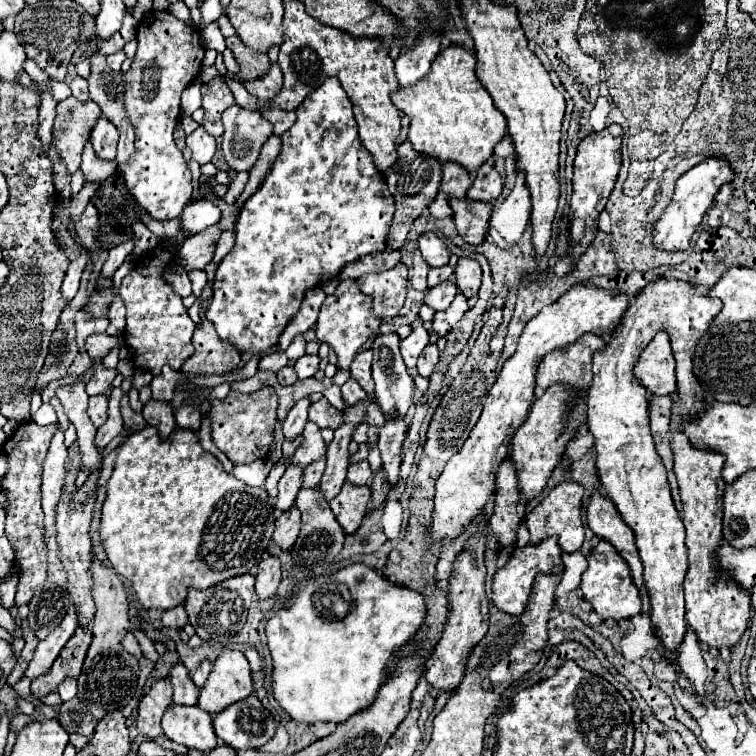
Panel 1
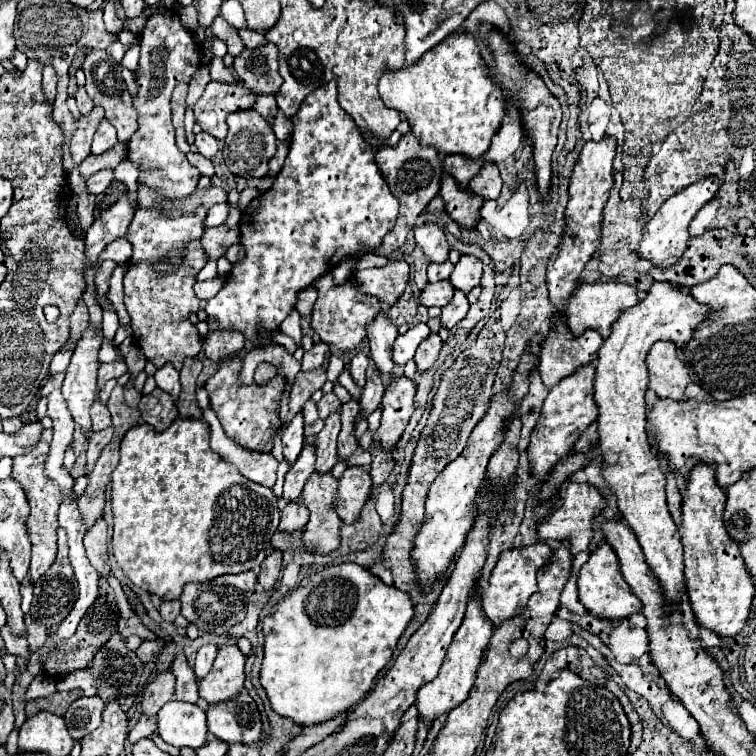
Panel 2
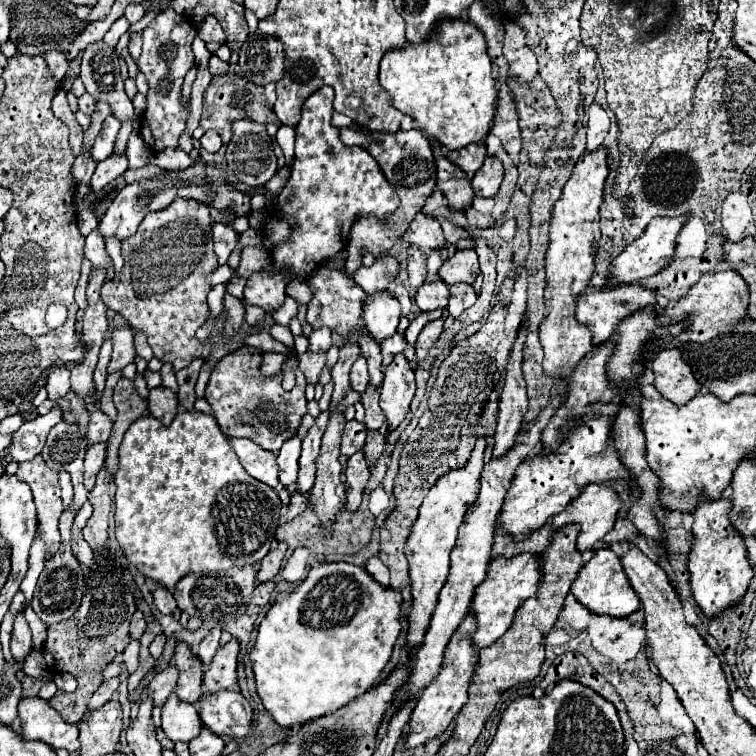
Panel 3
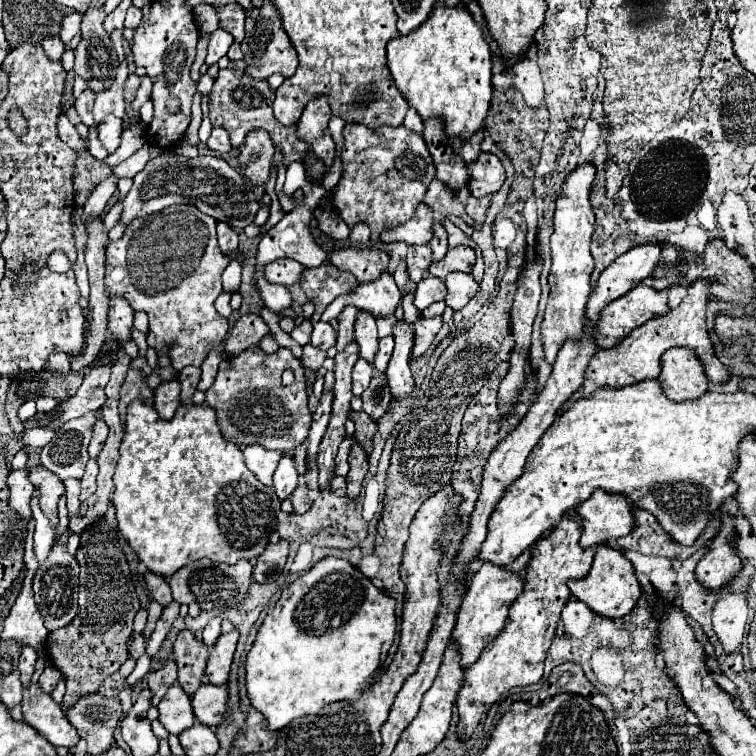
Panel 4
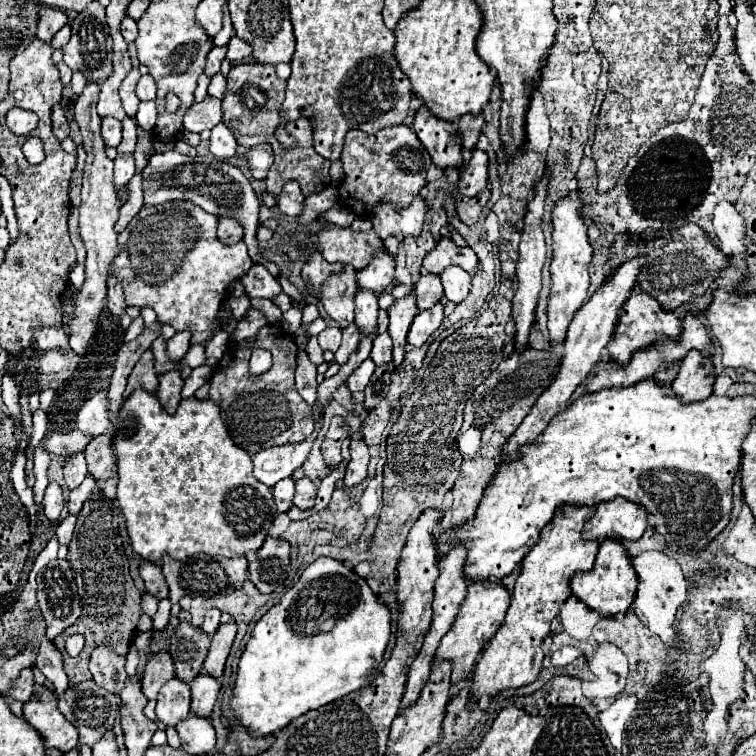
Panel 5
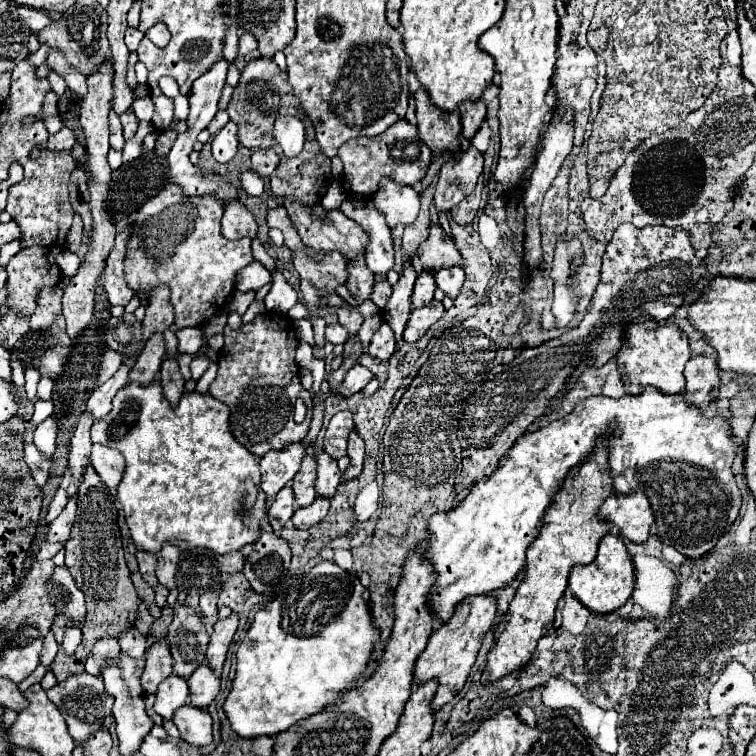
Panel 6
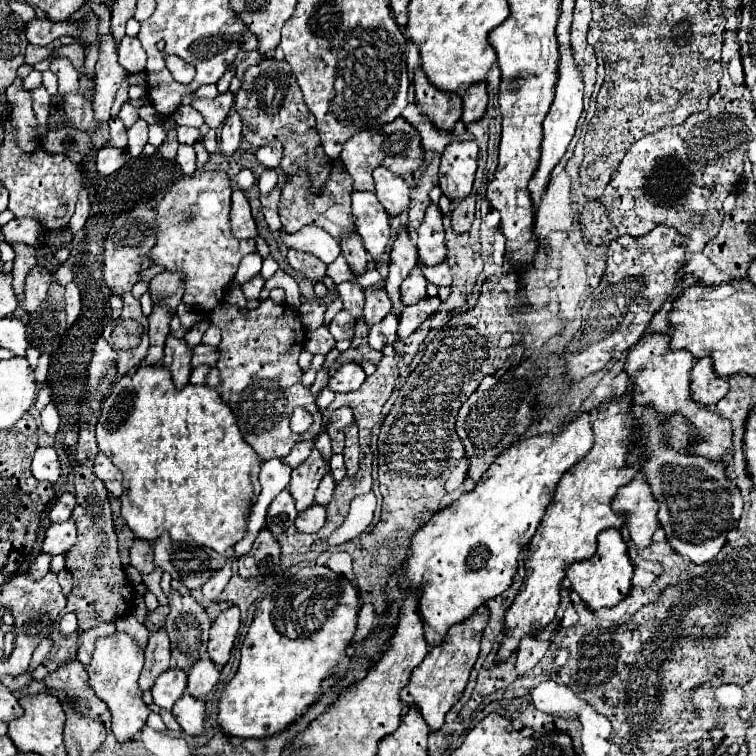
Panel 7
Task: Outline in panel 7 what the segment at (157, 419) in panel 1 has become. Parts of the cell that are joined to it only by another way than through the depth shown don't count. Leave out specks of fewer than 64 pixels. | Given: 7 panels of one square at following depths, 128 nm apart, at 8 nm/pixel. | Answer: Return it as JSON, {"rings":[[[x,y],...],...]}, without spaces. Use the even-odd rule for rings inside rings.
{"rings":[[[168,334],[162,364],[170,370],[176,388],[184,388],[188,384],[188,378],[192,372],[192,364],[190,364],[192,354],[194,354],[194,350],[186,344],[184,338],[176,338],[176,336]]]}

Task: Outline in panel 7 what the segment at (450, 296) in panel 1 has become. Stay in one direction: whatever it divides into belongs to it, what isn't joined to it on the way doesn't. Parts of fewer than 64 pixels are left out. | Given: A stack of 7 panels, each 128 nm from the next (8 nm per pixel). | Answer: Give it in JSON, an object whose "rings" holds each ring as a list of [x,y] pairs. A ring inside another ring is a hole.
{"rings":[[[412,272],[408,278],[402,280],[402,286],[400,286],[400,300],[404,306],[410,306],[410,304],[416,304],[420,302],[422,298],[426,298],[426,280],[424,276],[420,276],[420,272]]]}

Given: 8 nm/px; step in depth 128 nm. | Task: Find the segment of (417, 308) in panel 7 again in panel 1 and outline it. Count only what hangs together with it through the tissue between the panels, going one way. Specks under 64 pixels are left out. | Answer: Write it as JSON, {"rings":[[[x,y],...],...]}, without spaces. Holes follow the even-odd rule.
{"rings":[[[428,344],[424,348],[424,352],[420,354],[420,358],[418,358],[418,374],[428,378],[432,374],[432,370],[434,370],[436,362],[438,362],[438,356],[440,356],[438,346],[436,344]]]}

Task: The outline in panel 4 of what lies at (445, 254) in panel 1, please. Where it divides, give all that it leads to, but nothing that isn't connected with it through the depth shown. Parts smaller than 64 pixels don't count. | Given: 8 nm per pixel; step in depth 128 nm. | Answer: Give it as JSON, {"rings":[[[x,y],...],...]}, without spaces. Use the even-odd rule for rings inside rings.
{"rings":[[[420,204],[414,216],[400,226],[390,226],[380,234],[384,244],[402,240],[406,244],[428,244],[432,238],[432,210],[426,204]]]}

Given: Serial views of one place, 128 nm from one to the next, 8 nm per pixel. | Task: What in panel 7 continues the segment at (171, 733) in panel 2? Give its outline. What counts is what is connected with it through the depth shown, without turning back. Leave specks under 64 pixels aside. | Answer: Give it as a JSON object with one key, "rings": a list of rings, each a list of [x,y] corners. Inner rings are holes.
{"rings":[[[168,668],[166,672],[162,672],[156,678],[156,682],[154,682],[154,686],[150,690],[152,690],[154,702],[160,708],[172,710],[174,700],[180,698],[184,694],[184,690],[186,690],[186,672],[182,668]]]}

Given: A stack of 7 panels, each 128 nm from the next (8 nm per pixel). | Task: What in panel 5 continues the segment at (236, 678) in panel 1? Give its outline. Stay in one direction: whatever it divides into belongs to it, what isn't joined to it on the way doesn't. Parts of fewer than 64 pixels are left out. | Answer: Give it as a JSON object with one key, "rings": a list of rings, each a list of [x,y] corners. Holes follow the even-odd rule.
{"rings":[[[230,620],[228,624],[220,624],[216,634],[212,636],[212,644],[208,650],[208,656],[204,660],[204,670],[214,676],[214,678],[222,678],[224,672],[224,662],[228,658],[230,646],[234,642],[236,636],[236,622]]]}

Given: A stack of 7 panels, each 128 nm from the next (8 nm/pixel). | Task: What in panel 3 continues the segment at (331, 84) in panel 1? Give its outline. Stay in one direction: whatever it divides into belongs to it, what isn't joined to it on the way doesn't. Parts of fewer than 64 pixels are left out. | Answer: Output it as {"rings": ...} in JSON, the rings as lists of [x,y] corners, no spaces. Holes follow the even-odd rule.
{"rings":[[[322,86],[304,102],[302,118],[294,128],[296,160],[292,164],[292,174],[278,196],[280,216],[296,222],[296,228],[292,228],[292,240],[288,240],[288,244],[280,244],[270,252],[270,258],[280,272],[274,276],[266,272],[252,274],[246,282],[242,304],[254,304],[266,312],[274,312],[284,302],[288,278],[308,278],[314,268],[340,252],[358,216],[376,214],[380,220],[386,220],[400,204],[396,190],[388,184],[376,160],[372,160],[364,148],[348,148],[342,144],[338,128],[330,124],[334,112],[332,100],[334,90]]]}

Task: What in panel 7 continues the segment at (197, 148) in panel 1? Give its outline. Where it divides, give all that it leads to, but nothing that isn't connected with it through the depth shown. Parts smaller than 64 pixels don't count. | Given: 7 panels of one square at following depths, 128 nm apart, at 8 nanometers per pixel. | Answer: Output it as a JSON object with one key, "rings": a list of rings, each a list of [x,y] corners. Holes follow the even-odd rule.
{"rings":[[[230,114],[224,120],[224,126],[220,130],[220,146],[222,146],[222,154],[230,156],[236,152],[236,148],[240,146],[242,140],[242,120],[240,114]]]}

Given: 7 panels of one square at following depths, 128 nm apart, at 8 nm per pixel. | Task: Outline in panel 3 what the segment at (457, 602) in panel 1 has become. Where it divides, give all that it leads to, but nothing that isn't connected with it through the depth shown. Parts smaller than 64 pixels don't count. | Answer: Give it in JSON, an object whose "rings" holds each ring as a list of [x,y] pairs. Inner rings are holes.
{"rings":[[[468,614],[464,618],[464,622],[456,628],[456,632],[452,634],[452,640],[448,642],[448,648],[444,650],[444,664],[442,664],[438,676],[432,680],[432,684],[428,684],[428,688],[424,688],[424,692],[420,692],[418,704],[412,712],[408,728],[404,730],[404,734],[406,734],[404,748],[406,750],[422,746],[432,738],[438,738],[448,728],[448,724],[454,720],[454,716],[460,712],[460,708],[466,704],[468,684],[470,684],[474,666],[478,660],[478,652],[472,644],[472,630],[476,626],[474,622],[476,622],[476,618],[472,614]]]}

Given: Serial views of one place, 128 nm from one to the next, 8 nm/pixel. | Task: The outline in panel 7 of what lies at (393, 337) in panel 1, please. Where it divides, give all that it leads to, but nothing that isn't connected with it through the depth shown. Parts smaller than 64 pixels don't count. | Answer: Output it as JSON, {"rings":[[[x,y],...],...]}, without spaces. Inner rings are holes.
{"rings":[[[352,192],[352,216],[356,232],[362,236],[364,248],[372,258],[378,258],[390,240],[388,214],[374,192]]]}

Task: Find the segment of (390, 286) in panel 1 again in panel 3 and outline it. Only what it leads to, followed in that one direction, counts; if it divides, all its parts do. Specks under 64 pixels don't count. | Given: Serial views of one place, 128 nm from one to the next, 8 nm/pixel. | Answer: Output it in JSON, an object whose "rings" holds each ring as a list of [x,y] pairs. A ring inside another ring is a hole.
{"rings":[[[378,256],[370,268],[360,266],[356,272],[352,272],[352,278],[366,294],[386,290],[390,280],[396,276],[398,276],[398,260],[392,256]]]}

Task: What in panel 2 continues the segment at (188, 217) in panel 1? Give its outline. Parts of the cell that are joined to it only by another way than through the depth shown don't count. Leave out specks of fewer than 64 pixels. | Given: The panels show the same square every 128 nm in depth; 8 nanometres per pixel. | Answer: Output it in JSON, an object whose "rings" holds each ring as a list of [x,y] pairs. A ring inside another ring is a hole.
{"rings":[[[216,204],[216,206],[212,206],[210,210],[208,210],[208,216],[206,216],[206,220],[204,220],[204,226],[220,226],[220,224],[224,224],[226,222],[226,218],[228,218],[228,204]]]}

